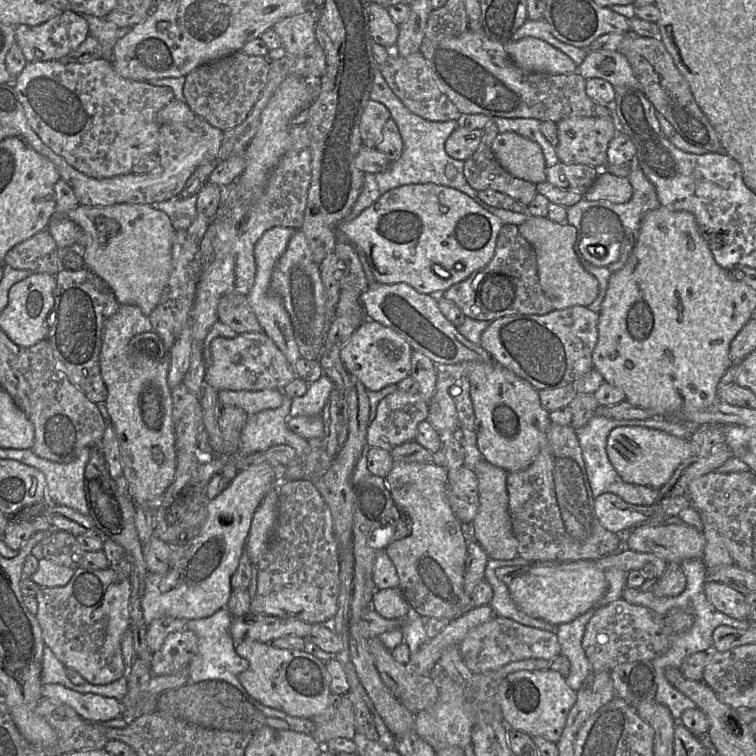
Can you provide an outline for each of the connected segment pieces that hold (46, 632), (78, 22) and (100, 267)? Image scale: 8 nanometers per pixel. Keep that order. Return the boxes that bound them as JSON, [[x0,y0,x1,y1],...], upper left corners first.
[[35,567,130,685],[15,11,89,62],[67,203,176,317]]

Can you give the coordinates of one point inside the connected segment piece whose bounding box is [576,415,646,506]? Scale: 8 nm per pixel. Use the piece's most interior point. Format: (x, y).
(603, 478)

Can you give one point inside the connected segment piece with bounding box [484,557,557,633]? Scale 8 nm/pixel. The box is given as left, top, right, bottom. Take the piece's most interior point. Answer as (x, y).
(502, 603)

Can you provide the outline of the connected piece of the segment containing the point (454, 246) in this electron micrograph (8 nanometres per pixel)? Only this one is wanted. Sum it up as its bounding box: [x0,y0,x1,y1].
[337,183,503,296]

